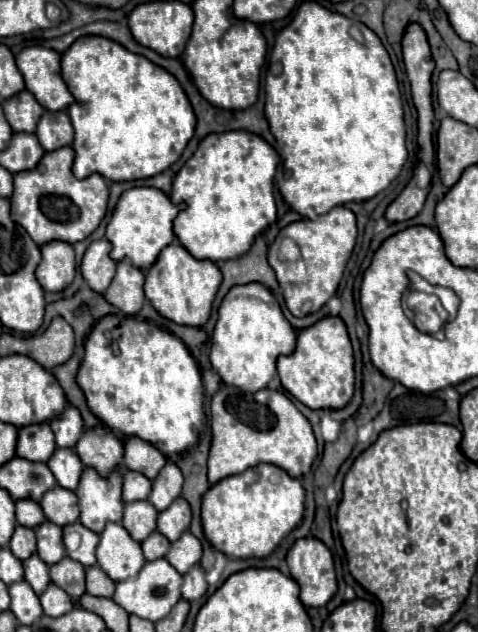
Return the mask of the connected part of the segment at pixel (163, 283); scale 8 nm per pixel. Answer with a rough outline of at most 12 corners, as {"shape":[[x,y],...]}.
{"shape":[[169,245],[145,297],[179,325],[203,327],[221,285],[211,261]]}

